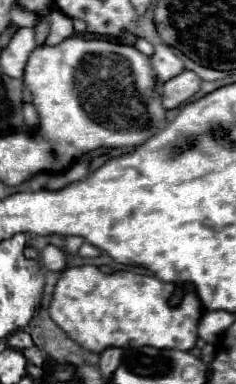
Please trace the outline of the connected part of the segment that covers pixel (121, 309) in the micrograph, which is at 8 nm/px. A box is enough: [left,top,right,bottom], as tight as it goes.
[48,266,204,352]

